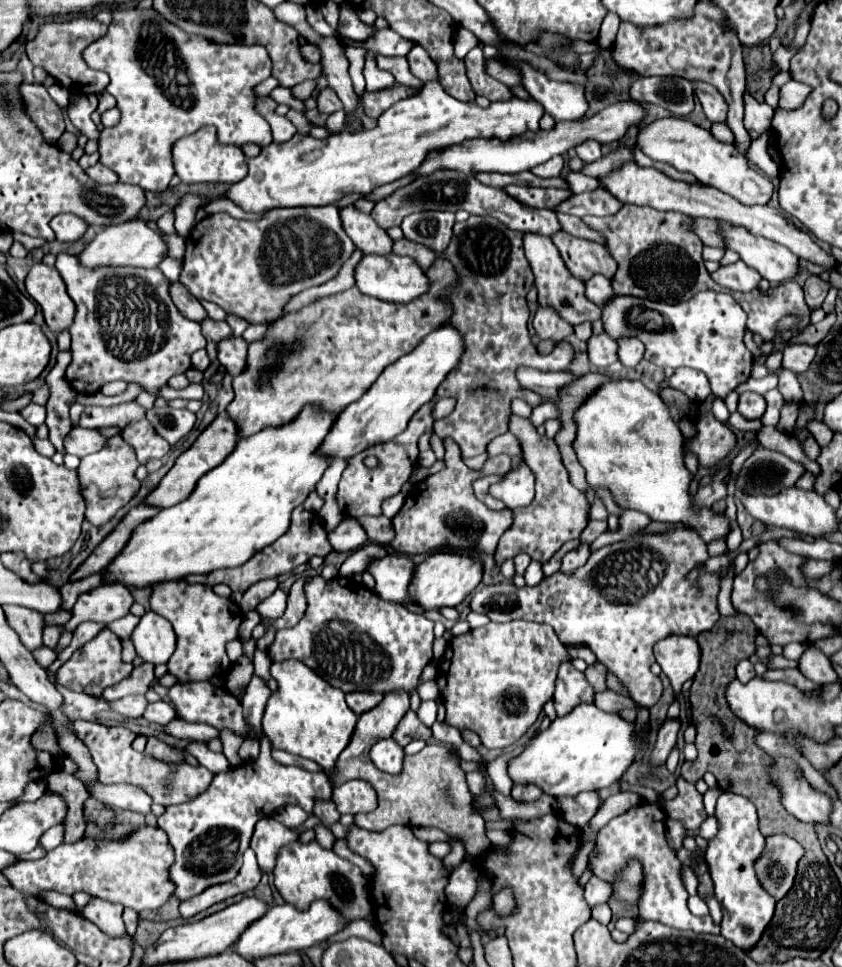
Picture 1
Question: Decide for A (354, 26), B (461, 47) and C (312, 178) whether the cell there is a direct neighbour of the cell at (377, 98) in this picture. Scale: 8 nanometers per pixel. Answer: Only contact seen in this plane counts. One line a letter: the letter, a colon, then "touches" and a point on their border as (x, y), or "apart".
A: apart
B: apart
C: touches (400, 100)

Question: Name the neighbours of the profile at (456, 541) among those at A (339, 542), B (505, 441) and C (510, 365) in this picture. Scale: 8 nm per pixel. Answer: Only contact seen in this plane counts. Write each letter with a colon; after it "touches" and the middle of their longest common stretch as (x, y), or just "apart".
A: apart
B: touches (500, 454)
C: touches (456, 445)

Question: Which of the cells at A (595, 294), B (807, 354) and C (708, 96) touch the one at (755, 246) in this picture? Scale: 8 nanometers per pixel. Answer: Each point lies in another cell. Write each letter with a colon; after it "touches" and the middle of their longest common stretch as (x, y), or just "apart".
A: apart
B: apart
C: apart

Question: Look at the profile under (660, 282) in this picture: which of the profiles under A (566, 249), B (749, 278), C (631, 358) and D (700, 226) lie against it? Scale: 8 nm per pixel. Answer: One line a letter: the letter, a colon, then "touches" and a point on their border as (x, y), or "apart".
A: touches (614, 259)
B: touches (717, 283)
C: apart
D: touches (695, 234)

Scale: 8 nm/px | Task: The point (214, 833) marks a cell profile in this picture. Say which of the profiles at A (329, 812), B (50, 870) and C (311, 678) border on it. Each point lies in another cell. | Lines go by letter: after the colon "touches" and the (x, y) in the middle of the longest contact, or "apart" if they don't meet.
A: touches (319, 799)
B: touches (173, 857)
C: touches (269, 740)

